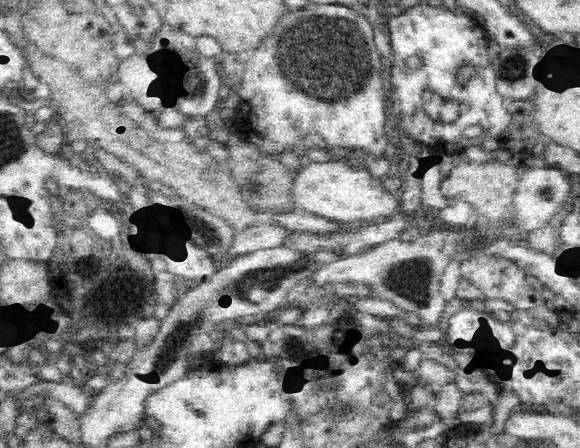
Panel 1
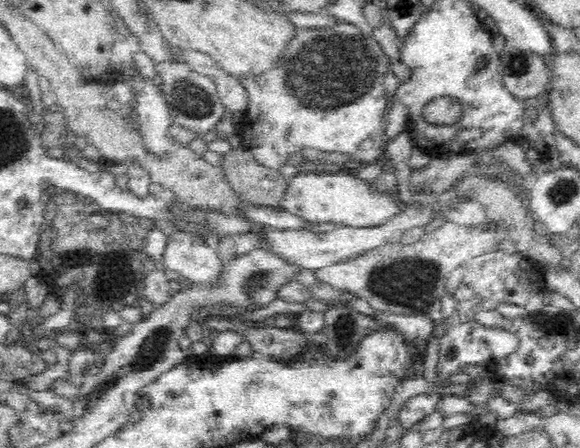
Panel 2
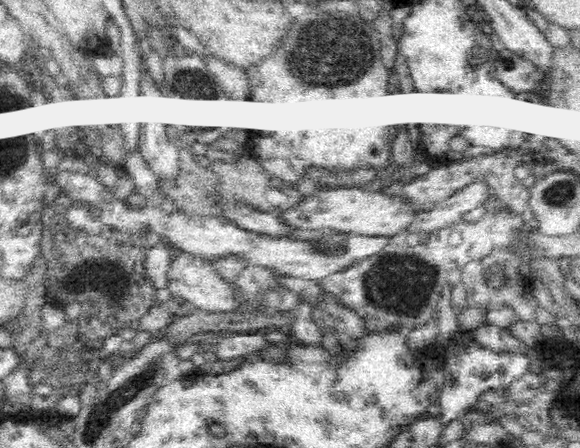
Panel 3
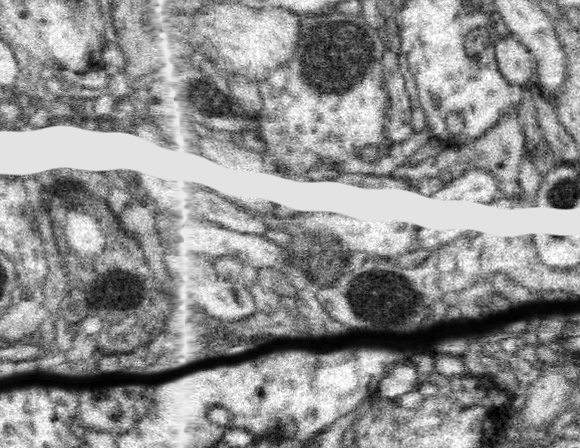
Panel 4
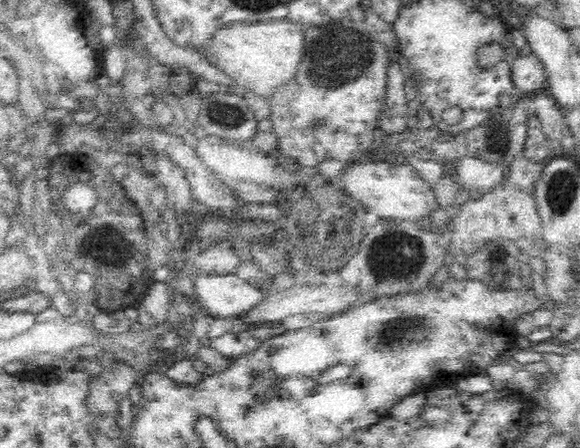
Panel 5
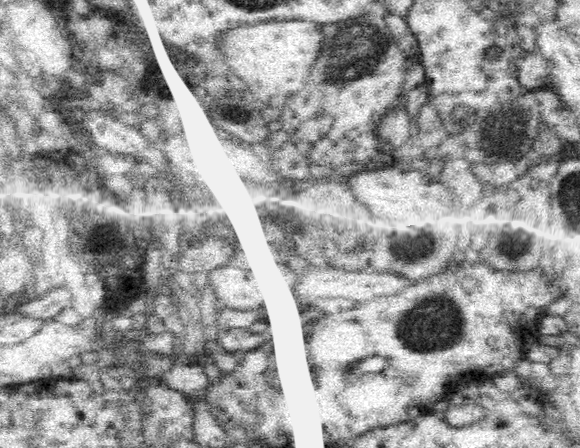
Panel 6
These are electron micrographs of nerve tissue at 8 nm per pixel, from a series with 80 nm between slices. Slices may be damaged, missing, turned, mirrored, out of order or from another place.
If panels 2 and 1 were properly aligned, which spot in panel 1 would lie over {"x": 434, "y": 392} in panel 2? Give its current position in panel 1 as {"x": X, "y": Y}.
{"x": 435, "y": 385}

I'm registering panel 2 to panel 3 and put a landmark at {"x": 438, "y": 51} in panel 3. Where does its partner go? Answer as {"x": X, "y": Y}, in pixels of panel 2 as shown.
{"x": 445, "y": 58}

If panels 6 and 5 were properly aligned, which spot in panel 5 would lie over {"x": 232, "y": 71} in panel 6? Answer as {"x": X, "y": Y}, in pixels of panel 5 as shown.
{"x": 233, "y": 72}

